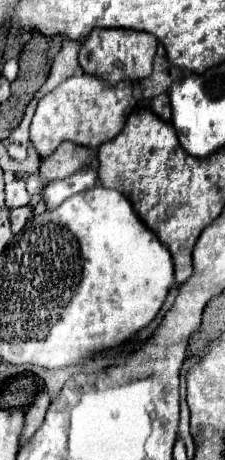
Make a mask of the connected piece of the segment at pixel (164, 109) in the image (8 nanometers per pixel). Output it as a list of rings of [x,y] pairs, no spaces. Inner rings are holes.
[[[160,94],[160,96],[152,98],[152,102],[150,102],[148,108],[150,108],[156,116],[160,116],[164,122],[170,122],[172,112],[170,112],[170,98],[168,98],[168,94]]]

